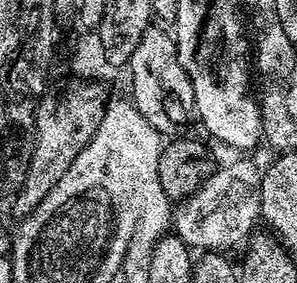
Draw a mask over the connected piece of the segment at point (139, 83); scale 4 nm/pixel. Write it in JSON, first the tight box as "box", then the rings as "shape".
{"box":[126,25,196,137],"shape":[[[153,25],[146,29],[146,33],[142,33],[142,41],[138,41],[138,49],[134,49],[130,61],[126,64],[126,71],[132,74],[132,95],[130,94],[130,99],[131,102],[135,103],[138,113],[142,113],[142,117],[146,117],[148,124],[160,132],[161,136],[176,137],[183,132],[180,130],[191,119],[193,121],[196,103],[191,79],[186,69],[183,68],[182,62],[179,61],[176,40],[169,32],[167,35],[163,30],[167,31],[163,26]]]}

